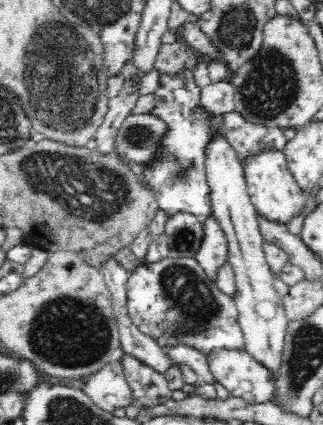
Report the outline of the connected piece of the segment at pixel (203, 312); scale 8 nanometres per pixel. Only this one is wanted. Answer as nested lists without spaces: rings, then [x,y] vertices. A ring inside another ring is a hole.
[[[168,257],[159,261],[145,261],[133,269],[126,283],[128,316],[145,335],[156,339],[163,347],[186,343],[207,353],[211,349],[244,349],[243,332],[236,303],[223,294],[203,272],[200,263],[192,257]]]

